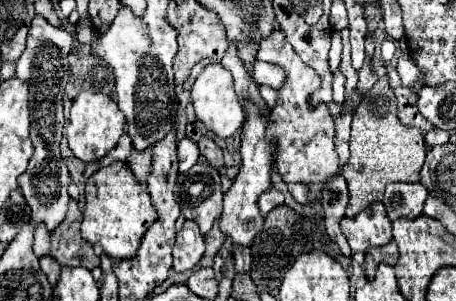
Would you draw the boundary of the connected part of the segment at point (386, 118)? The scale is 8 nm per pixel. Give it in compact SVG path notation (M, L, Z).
M387 76L379 78L379 82L363 96L359 108L355 110L349 148L351 158L341 168L341 176L347 180L349 188L349 204L345 216L355 216L363 208L381 202L383 190L391 182L419 182L427 144L421 130L403 126L399 122L395 94L387 82Z

